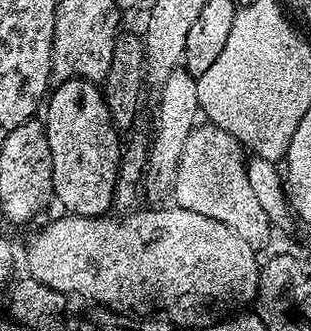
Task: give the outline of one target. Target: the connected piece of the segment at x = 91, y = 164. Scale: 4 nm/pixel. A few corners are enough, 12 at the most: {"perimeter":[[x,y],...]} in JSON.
{"perimeter":[[100,87],[50,91],[54,201],[77,218],[112,209],[121,146]]}

